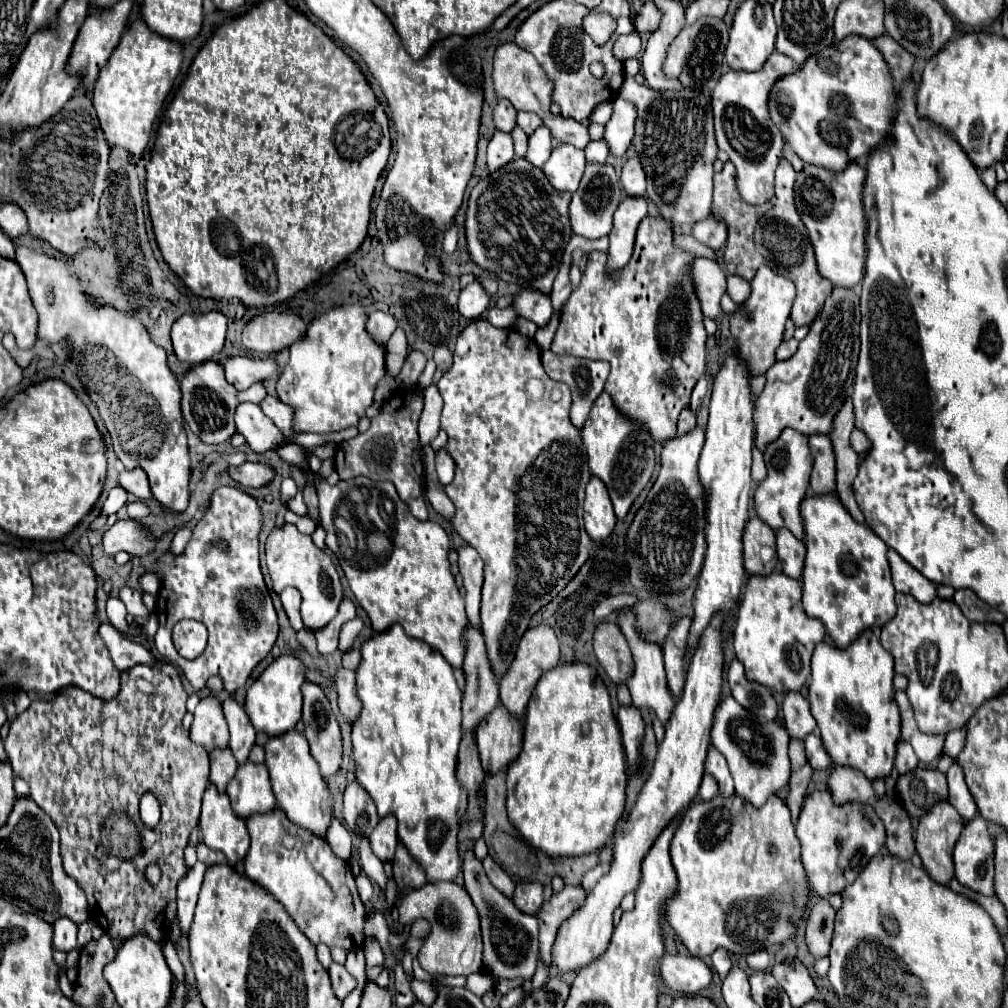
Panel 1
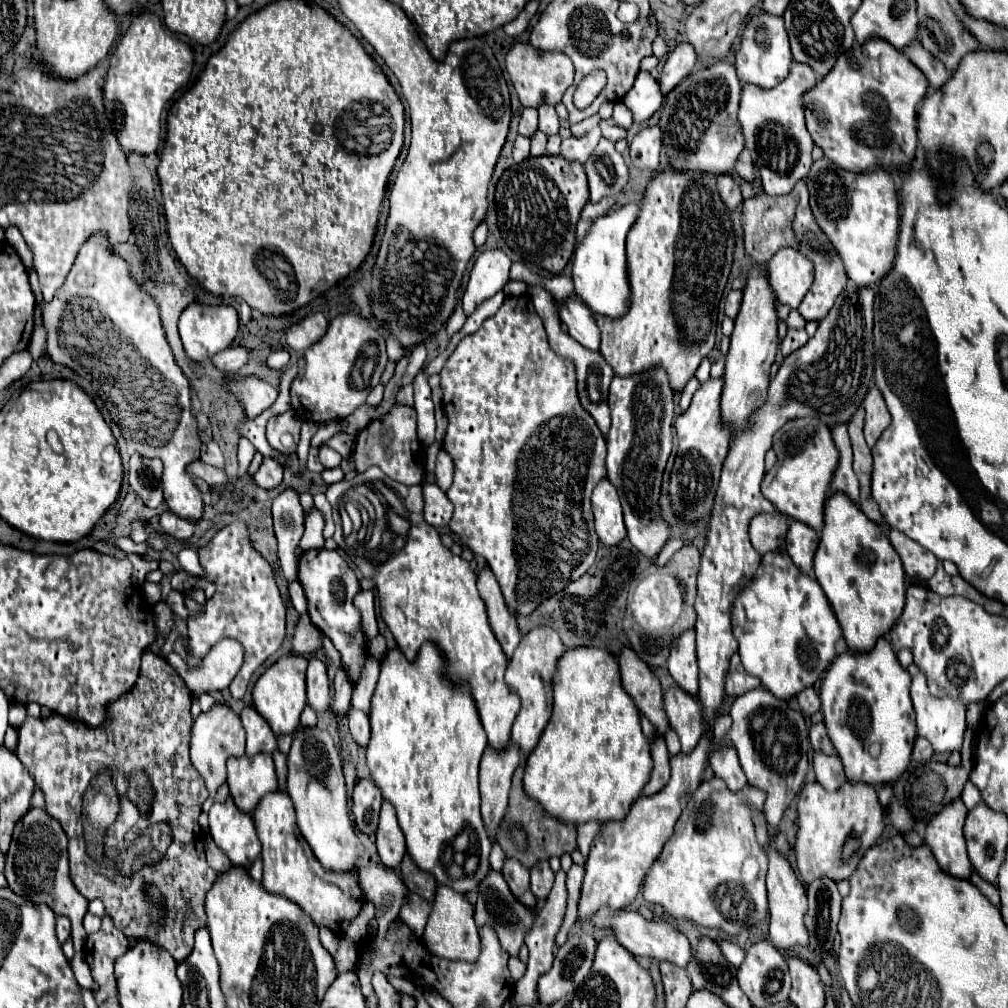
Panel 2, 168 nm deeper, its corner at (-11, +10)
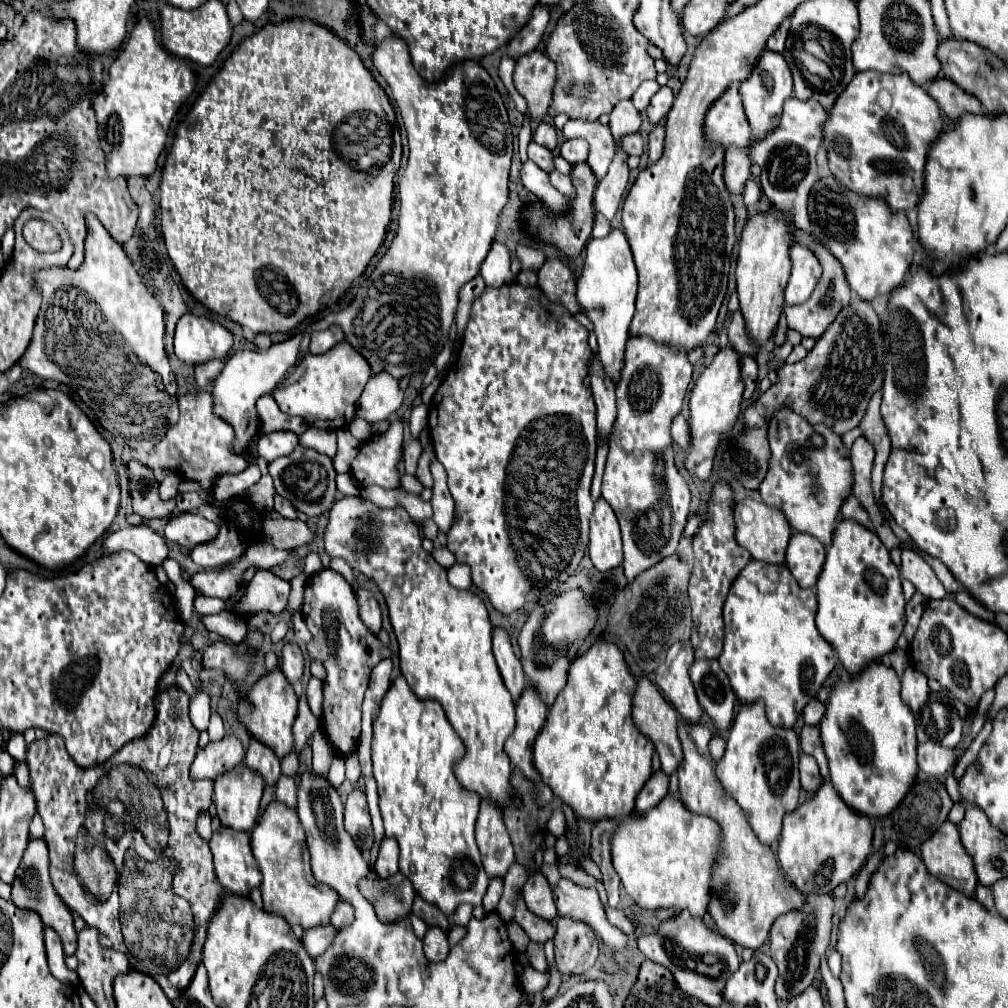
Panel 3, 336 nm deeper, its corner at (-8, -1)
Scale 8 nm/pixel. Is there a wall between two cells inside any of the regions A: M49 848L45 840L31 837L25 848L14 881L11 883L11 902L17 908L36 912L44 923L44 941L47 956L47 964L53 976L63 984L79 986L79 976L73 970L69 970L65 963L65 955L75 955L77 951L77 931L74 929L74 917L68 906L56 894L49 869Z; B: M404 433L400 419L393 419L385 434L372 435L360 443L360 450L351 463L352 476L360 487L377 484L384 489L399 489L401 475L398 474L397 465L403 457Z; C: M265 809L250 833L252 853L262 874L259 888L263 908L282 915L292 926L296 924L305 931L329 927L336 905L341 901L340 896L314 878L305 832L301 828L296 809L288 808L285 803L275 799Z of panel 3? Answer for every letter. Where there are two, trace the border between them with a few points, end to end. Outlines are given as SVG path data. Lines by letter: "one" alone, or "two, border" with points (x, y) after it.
A: two, border (45, 927), (48, 926), (55, 932), (65, 954)
B: one
C: one

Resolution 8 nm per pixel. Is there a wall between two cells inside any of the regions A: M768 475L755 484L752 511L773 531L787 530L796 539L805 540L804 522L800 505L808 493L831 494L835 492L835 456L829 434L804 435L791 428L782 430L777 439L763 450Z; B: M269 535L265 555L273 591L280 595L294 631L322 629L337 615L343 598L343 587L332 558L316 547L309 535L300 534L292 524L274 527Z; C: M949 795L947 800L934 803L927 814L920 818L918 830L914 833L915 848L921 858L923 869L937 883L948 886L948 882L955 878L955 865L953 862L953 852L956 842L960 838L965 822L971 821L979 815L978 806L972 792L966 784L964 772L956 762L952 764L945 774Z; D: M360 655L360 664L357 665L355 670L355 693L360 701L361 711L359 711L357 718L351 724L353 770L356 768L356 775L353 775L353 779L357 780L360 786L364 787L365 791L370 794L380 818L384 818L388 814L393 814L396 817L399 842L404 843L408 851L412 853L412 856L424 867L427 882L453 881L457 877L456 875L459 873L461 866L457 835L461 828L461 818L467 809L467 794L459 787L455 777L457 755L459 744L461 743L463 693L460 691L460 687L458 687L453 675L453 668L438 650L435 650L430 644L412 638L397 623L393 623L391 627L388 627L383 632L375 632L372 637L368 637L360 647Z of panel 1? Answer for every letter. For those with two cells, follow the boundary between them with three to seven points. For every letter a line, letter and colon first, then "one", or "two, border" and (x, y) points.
A: two, border (809, 436), (807, 441), (812, 457), (812, 467), (808, 476), (808, 489), (810, 492)
B: two, border (278, 593), (286, 587), (294, 587), (299, 592), (299, 613), (304, 627)
C: two, border (947, 800), (956, 811), (965, 821)
D: one

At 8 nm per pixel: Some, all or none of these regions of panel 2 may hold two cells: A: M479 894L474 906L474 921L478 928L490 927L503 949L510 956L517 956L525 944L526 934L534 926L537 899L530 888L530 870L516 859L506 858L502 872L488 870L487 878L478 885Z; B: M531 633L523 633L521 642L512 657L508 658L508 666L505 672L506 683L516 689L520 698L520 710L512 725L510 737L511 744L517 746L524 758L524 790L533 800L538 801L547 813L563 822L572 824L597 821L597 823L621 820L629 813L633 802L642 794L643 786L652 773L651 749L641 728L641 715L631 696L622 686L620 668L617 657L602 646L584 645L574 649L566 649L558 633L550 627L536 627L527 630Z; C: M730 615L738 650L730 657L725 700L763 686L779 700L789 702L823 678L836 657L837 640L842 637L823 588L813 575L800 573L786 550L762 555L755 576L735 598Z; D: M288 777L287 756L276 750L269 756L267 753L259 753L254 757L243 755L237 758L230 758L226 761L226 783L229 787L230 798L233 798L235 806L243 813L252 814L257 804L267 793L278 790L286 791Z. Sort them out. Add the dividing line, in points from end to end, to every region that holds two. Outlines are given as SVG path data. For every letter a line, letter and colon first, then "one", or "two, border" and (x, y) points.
A: two, border (502, 872), (510, 892), (523, 904), (534, 910)
B: two, border (566, 649), (558, 658), (551, 681), (553, 702), (550, 717), (538, 741), (523, 757)
C: two, border (736, 651), (741, 666), (762, 685)
D: two, border (272, 756), (274, 773), (278, 789)

